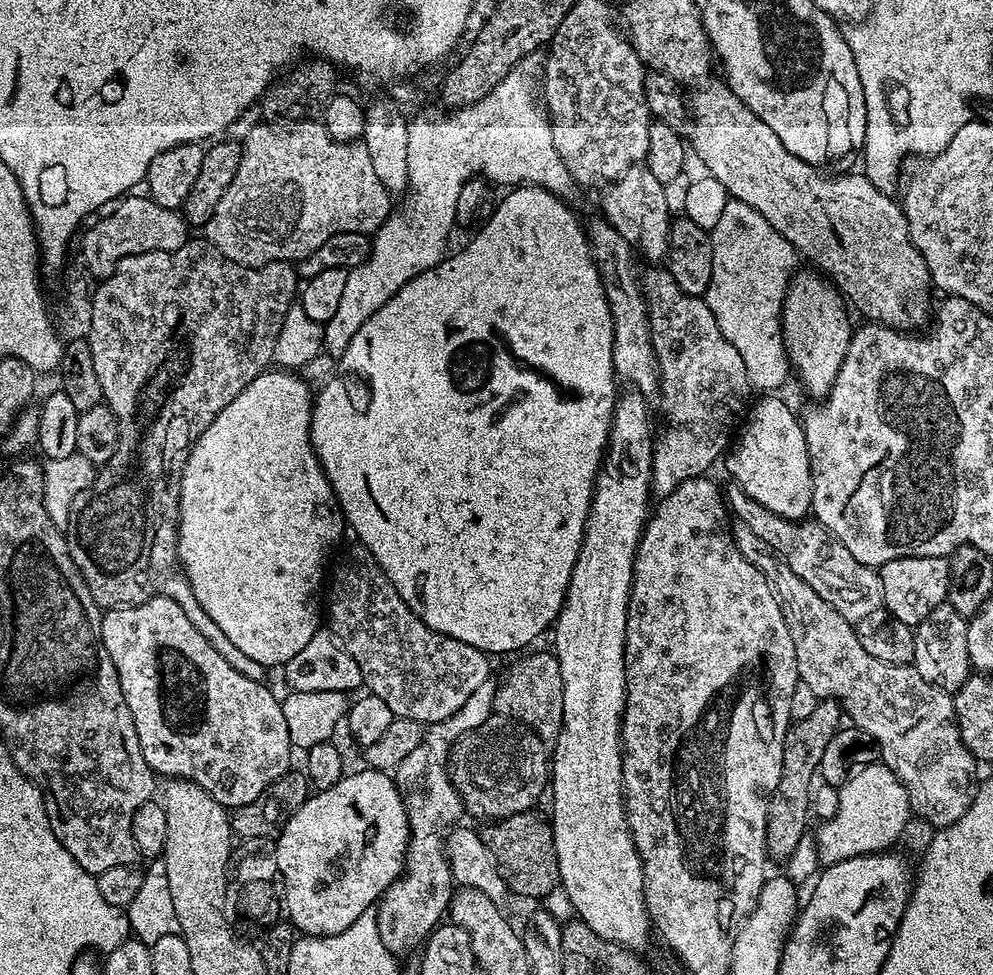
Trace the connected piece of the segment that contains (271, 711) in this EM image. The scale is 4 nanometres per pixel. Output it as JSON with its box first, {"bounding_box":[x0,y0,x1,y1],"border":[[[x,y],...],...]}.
{"bounding_box":[100,594,294,810],"border":[[[157,594],[141,604],[107,609],[100,617],[100,641],[106,646],[106,654],[110,654],[110,662],[114,662],[114,670],[118,674],[118,682],[126,698],[126,706],[130,706],[130,718],[134,718],[134,730],[138,730],[138,746],[142,746],[142,758],[146,758],[157,777],[194,782],[202,786],[202,790],[206,790],[206,794],[213,796],[223,808],[235,810],[246,806],[246,802],[254,802],[254,798],[258,798],[258,794],[262,794],[266,786],[270,786],[278,777],[289,771],[291,764],[288,763],[292,760],[294,749],[290,742],[290,730],[286,730],[286,714],[282,714],[281,697],[276,697],[267,688],[267,683],[251,680],[245,674],[234,670],[234,667],[210,646],[201,631],[186,618],[176,602],[163,594]]]}

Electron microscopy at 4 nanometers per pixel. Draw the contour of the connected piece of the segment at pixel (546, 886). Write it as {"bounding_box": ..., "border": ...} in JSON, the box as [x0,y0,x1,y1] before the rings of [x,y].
{"bounding_box":[482,811,560,896],"border":[[[535,811],[519,812],[505,820],[497,820],[487,825],[482,835],[490,854],[504,871],[504,880],[509,889],[520,896],[548,896],[557,891],[560,883],[558,858],[554,850],[551,823]]]}

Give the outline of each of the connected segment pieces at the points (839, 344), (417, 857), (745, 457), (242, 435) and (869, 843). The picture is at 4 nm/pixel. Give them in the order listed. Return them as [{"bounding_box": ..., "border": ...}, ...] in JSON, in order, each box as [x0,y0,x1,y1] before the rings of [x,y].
[{"bounding_box":[780,270,854,398],"border":[[[800,270],[792,277],[780,315],[780,328],[784,331],[784,345],[795,379],[796,376],[800,379],[801,386],[812,398],[823,398],[834,386],[838,370],[842,370],[854,324],[848,321],[849,309],[844,297],[819,271],[808,271],[812,272]]]},{"bounding_box":[374,683,494,954],"border":[[[486,683],[478,686],[478,690],[474,690],[474,694],[470,694],[470,698],[466,698],[466,702],[462,702],[460,709],[450,714],[450,718],[437,724],[427,725],[422,742],[418,744],[417,749],[408,757],[402,758],[402,762],[394,770],[396,789],[404,800],[404,809],[408,815],[408,853],[404,859],[404,870],[400,879],[394,881],[384,891],[374,908],[378,934],[382,942],[386,942],[386,946],[394,954],[412,952],[415,948],[417,951],[432,935],[432,931],[445,919],[448,906],[452,903],[454,881],[448,865],[448,855],[444,853],[444,841],[449,829],[461,823],[460,816],[463,817],[465,811],[453,777],[446,767],[446,761],[449,752],[453,751],[454,746],[459,745],[461,738],[467,732],[472,732],[478,726],[482,726],[487,720],[491,720],[493,715],[494,688],[491,683]]]},{"bounding_box":[726,394,812,520],"border":[[[764,394],[759,398],[760,401],[753,403],[751,407],[747,409],[746,419],[742,424],[742,432],[744,428],[744,436],[737,435],[734,443],[731,445],[730,451],[727,453],[726,461],[728,460],[728,472],[732,475],[731,479],[734,483],[745,491],[746,494],[754,498],[754,501],[760,502],[766,510],[774,510],[774,514],[778,514],[784,520],[803,520],[811,513],[812,510],[812,475],[810,474],[810,458],[808,457],[808,447],[806,446],[806,438],[804,437],[804,425],[801,417],[792,413],[792,408],[784,400],[779,400],[779,395],[776,394]]]},{"bounding_box":[176,370,346,669],"border":[[[265,370],[202,434],[192,442],[192,448],[188,452],[188,461],[182,470],[182,486],[180,487],[180,525],[176,528],[176,555],[178,564],[182,570],[182,576],[188,580],[191,590],[198,598],[202,610],[206,610],[215,625],[230,638],[238,649],[252,658],[255,662],[263,664],[265,669],[279,669],[290,662],[314,634],[322,628],[322,589],[326,584],[326,572],[324,576],[324,563],[332,552],[332,547],[340,540],[340,535],[346,532],[344,513],[340,510],[340,504],[336,501],[334,490],[322,470],[320,460],[316,457],[316,451],[310,438],[310,422],[312,421],[312,406],[314,392],[307,380],[288,370]]]},{"bounding_box":[814,762,910,865],"border":[[[883,762],[866,766],[866,770],[862,770],[862,774],[858,774],[839,788],[837,796],[840,797],[836,800],[836,813],[814,832],[821,865],[837,864],[846,858],[865,856],[871,852],[887,852],[895,845],[892,843],[903,834],[904,827],[908,824],[908,816],[910,817],[908,791],[904,789],[899,778]]]}]

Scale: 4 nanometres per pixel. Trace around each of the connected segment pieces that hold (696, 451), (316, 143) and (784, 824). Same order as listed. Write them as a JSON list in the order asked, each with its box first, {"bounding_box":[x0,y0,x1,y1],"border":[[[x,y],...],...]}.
[{"bounding_box":[642,267,754,498],"border":[[[663,267],[649,268],[652,269],[642,276],[642,291],[648,307],[656,365],[660,371],[660,392],[662,397],[664,396],[664,412],[669,420],[664,433],[661,436],[659,433],[654,440],[651,495],[663,498],[670,495],[682,481],[705,475],[709,471],[707,468],[720,455],[721,459],[729,451],[734,433],[749,407],[748,395],[753,395],[754,389],[748,380],[746,362],[742,362],[742,354],[738,354],[738,350],[734,350],[734,346],[726,342],[726,334],[718,330],[716,315],[710,310],[707,299],[686,294]]]},{"bounding_box":[202,118,393,268],"border":[[[316,118],[287,126],[261,122],[240,144],[238,174],[234,174],[234,182],[230,182],[226,194],[222,194],[218,210],[214,210],[210,222],[203,225],[202,232],[208,243],[226,258],[251,268],[279,260],[298,262],[318,250],[326,238],[334,238],[334,234],[375,233],[393,211],[392,200],[382,182],[378,182],[378,174],[374,174],[370,154],[363,142],[332,140],[323,123]]]},{"bounding_box":[766,700,842,861],"border":[[[820,700],[806,714],[806,718],[795,721],[789,727],[782,750],[782,778],[774,786],[774,794],[768,803],[766,818],[766,846],[773,861],[788,861],[798,842],[809,831],[808,811],[812,808],[812,776],[819,773],[822,753],[834,734],[842,727],[842,709],[835,700]]]}]

